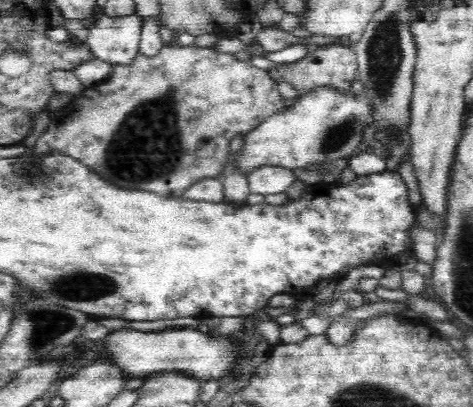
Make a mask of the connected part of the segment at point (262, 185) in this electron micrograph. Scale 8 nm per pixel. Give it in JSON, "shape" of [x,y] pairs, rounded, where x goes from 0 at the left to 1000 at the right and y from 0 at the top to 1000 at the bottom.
{"shape":[[[554,408],[524,420],[522,442],[531,474],[575,479],[603,472],[630,435],[603,410]]]}

